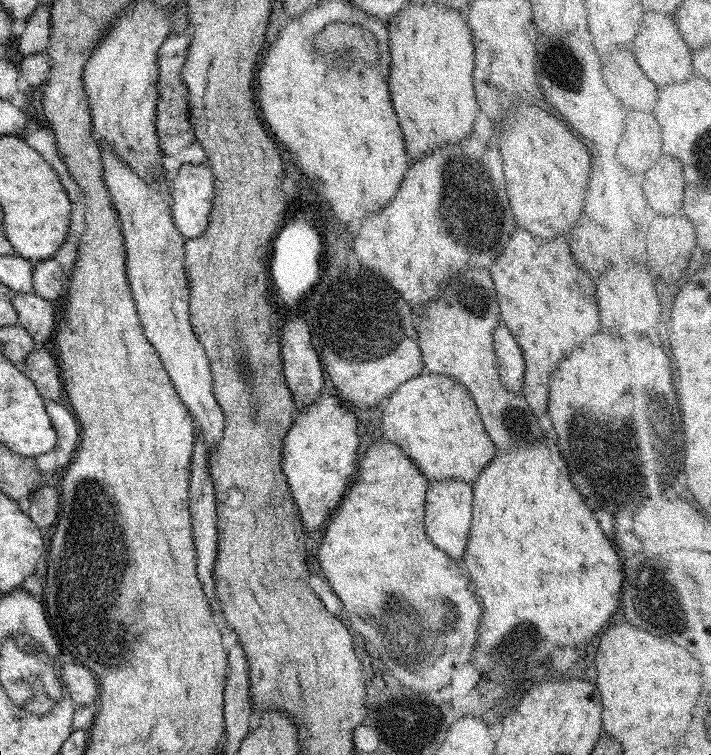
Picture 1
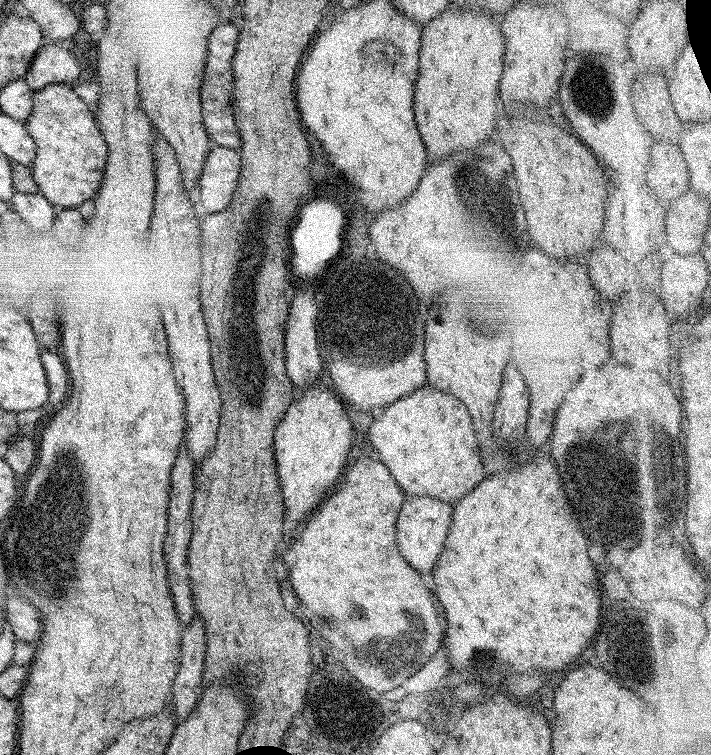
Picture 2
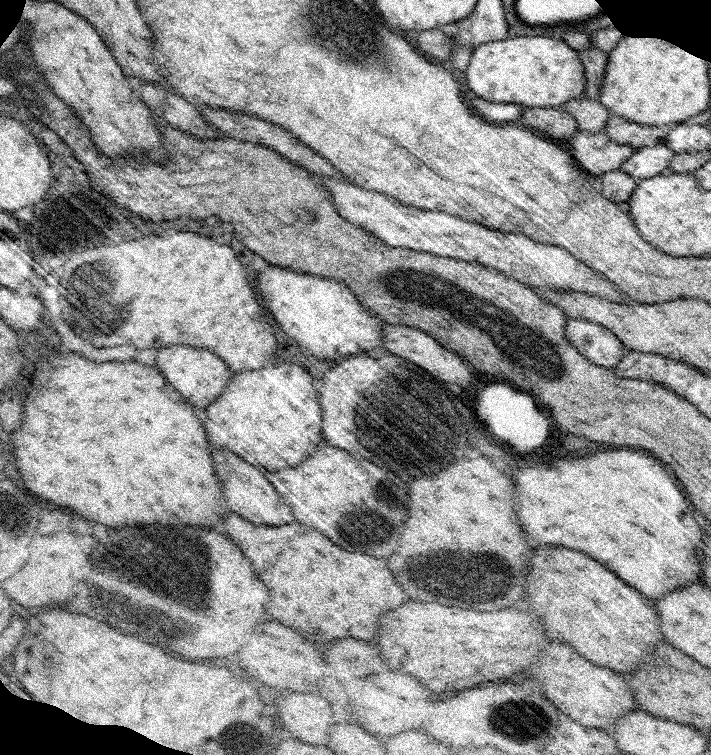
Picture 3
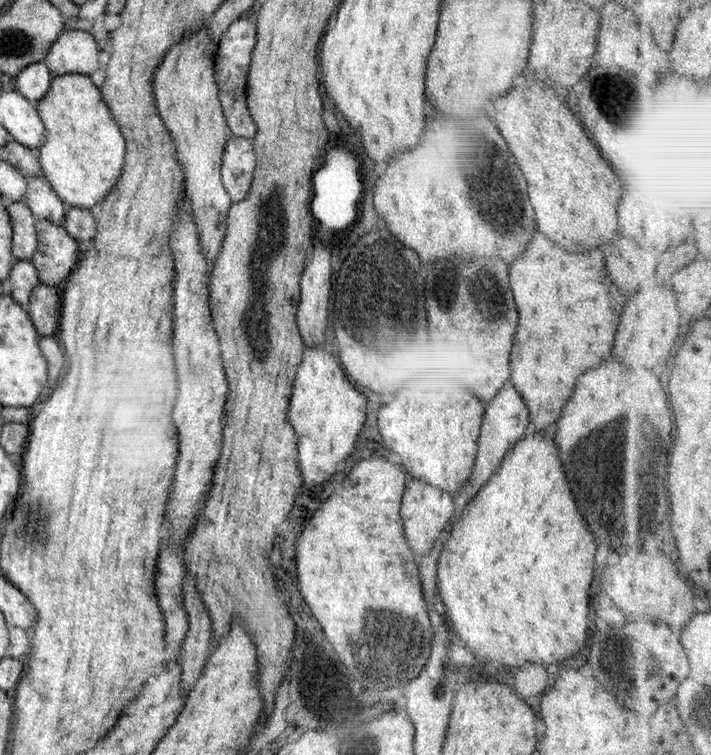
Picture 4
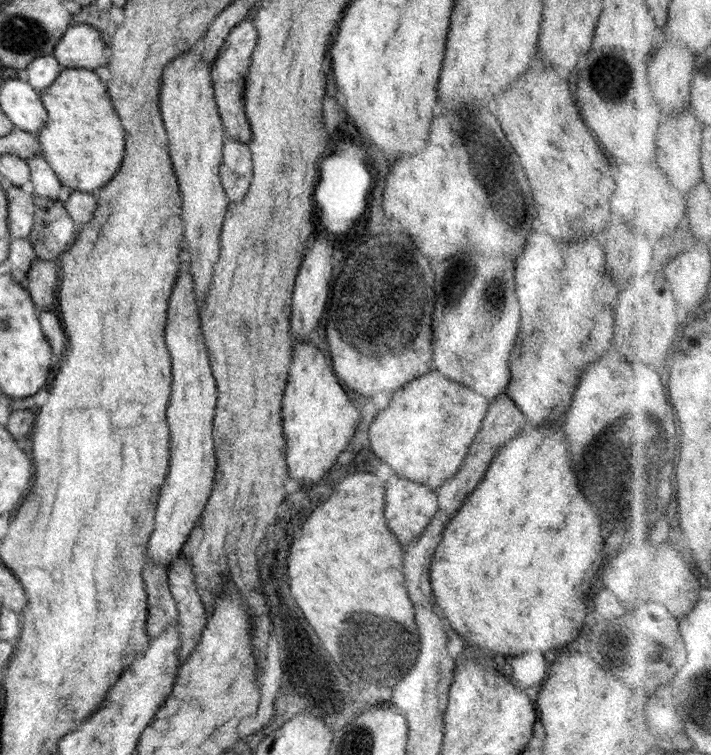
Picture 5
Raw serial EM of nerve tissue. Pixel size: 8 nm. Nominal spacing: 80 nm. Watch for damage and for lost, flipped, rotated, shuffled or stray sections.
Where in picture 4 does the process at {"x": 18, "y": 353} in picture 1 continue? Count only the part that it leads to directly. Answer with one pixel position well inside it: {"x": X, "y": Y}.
{"x": 24, "y": 277}

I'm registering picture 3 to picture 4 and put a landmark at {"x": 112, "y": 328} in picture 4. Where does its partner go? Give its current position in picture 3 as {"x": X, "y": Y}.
{"x": 507, "y": 174}

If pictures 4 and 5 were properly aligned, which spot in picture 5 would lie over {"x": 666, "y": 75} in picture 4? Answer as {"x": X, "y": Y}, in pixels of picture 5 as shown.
{"x": 660, "y": 57}

